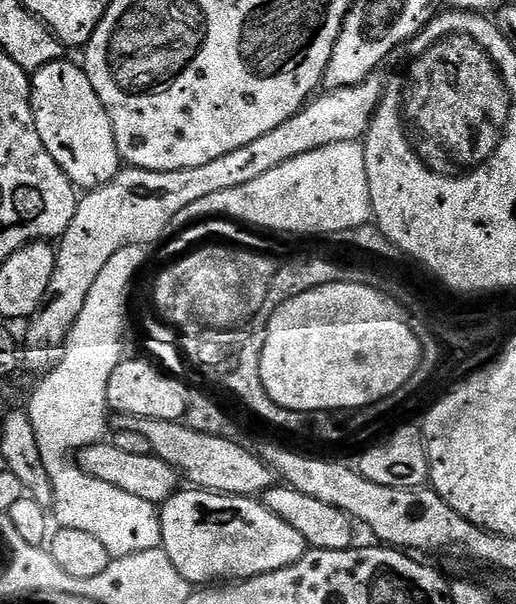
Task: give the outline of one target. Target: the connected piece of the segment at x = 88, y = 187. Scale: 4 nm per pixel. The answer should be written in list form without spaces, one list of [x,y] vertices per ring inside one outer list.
[[[68,60],[55,61],[31,74],[34,123],[38,127],[38,135],[42,135],[42,143],[46,151],[54,155],[54,163],[62,167],[62,171],[72,180],[77,190],[91,191],[112,181],[122,170],[122,162],[114,139],[110,115],[106,107],[102,107],[102,99],[98,99],[98,91],[94,91],[83,68],[77,62],[75,65]]]

